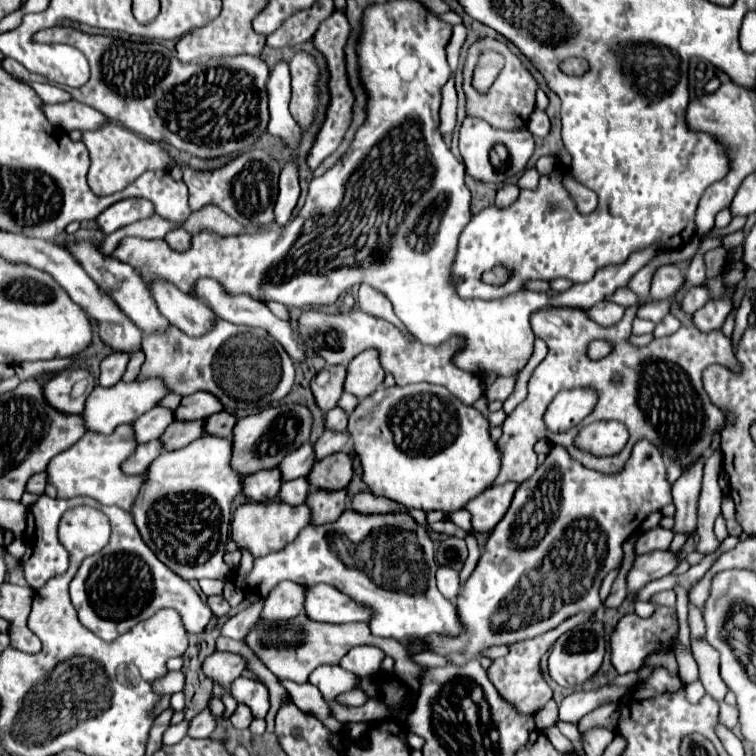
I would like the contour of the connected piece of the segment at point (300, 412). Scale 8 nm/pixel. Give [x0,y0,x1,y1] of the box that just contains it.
[231,404,311,476]

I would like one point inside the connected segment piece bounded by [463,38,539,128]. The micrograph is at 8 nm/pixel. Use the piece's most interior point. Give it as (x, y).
(508, 104)

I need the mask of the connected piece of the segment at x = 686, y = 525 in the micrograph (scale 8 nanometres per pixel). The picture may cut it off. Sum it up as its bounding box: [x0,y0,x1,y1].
[673,458,703,534]

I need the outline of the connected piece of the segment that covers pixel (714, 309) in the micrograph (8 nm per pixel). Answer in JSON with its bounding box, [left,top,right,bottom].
[691,298,733,332]

